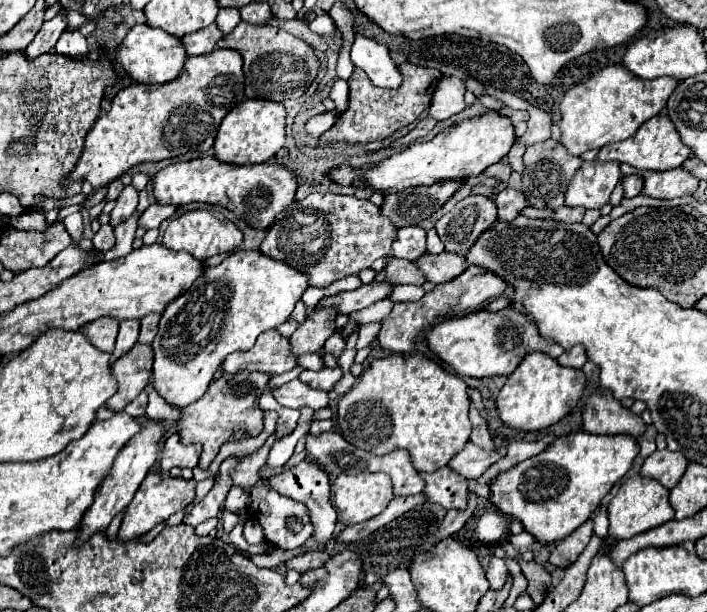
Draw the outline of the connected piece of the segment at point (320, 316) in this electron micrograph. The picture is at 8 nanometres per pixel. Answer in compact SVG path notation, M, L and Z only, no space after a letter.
M333 310L309 312L307 318L305 318L305 322L289 338L291 356L301 358L303 354L321 352L325 340L335 330L335 316L337 314L333 314Z

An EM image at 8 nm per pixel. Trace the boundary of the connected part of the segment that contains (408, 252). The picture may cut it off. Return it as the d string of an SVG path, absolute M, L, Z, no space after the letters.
M421 226L399 228L393 240L393 256L415 262L425 252L425 230Z

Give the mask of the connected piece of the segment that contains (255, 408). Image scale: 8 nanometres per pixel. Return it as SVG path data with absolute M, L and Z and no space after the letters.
M239 370L237 374L219 374L215 380L211 380L209 390L191 406L181 408L181 418L177 424L177 434L181 436L183 444L203 444L205 460L199 462L203 470L211 464L211 460L217 456L221 444L229 434L237 430L253 430L253 434L259 434L263 430L263 410L259 408L259 396L267 388L269 374L263 372L249 372Z

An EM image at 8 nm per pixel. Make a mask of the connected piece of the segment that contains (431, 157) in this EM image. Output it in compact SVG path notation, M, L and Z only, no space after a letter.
M491 110L477 118L467 118L459 124L453 124L439 132L429 142L417 142L405 148L403 152L383 160L377 166L353 170L351 166L339 166L331 172L331 178L343 186L347 184L367 184L379 192L397 192L409 186L435 184L439 180L463 180L469 176L479 176L487 166L499 162L515 142L515 128L507 116Z

